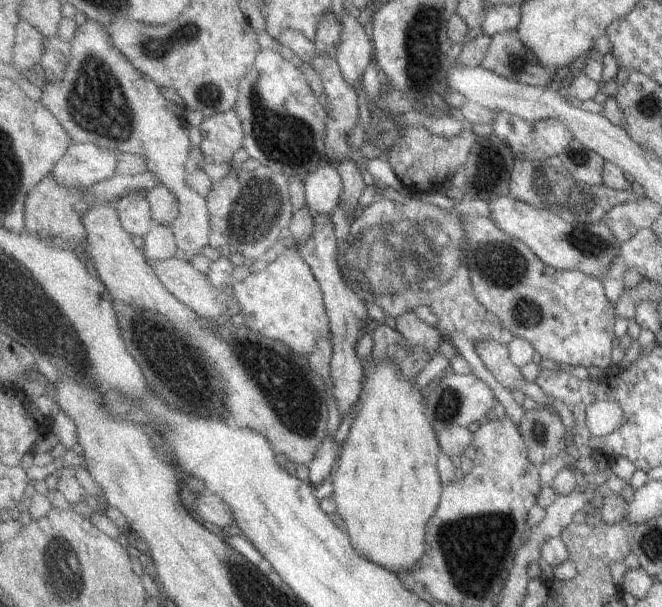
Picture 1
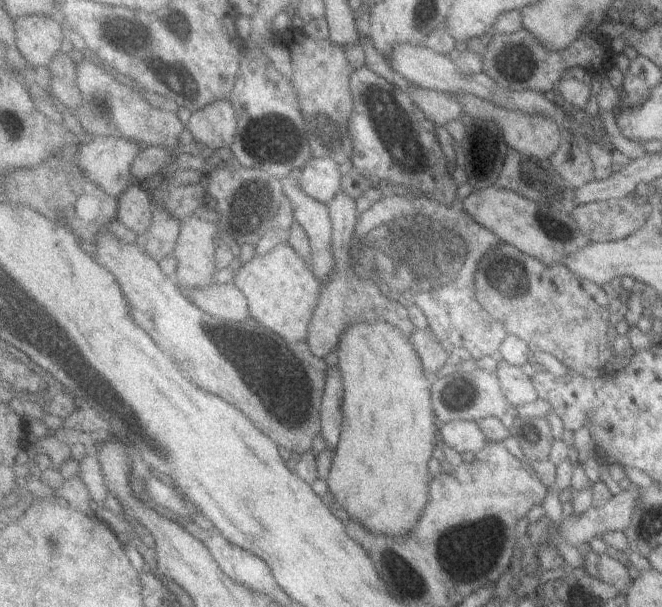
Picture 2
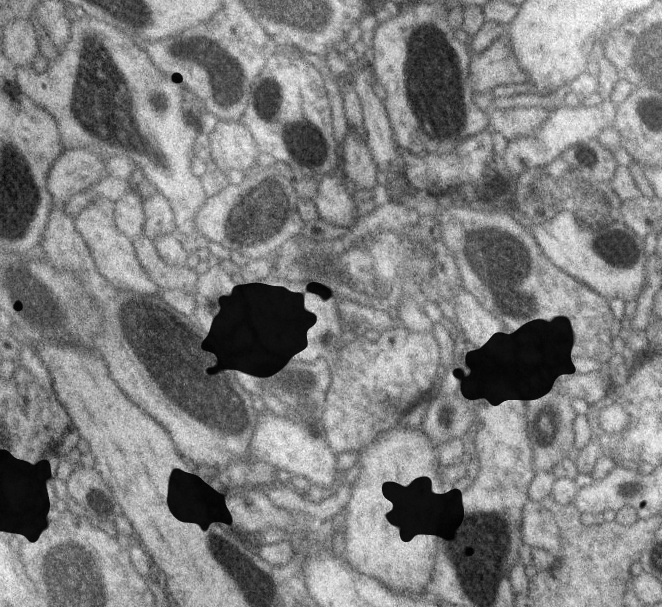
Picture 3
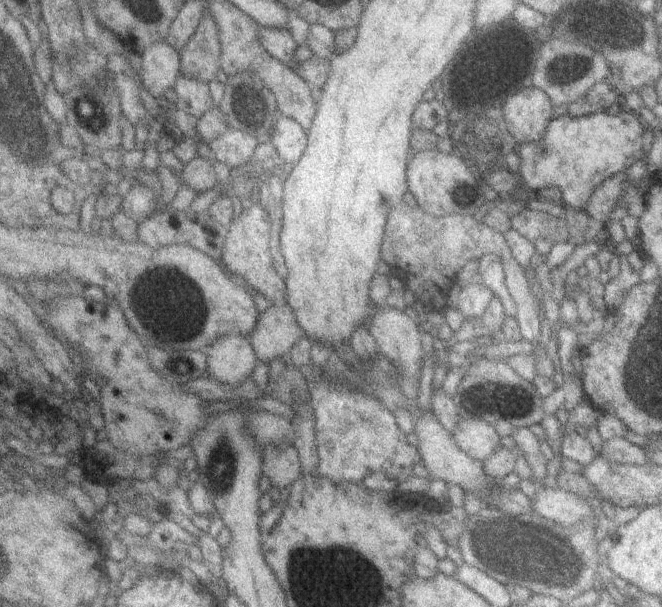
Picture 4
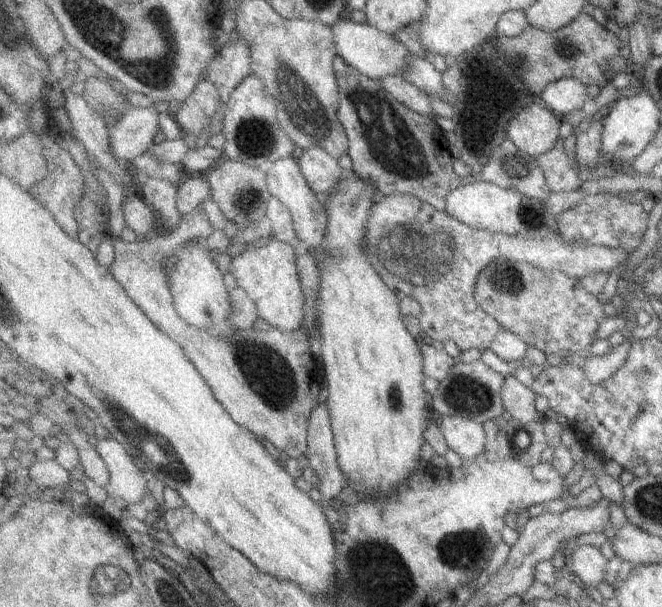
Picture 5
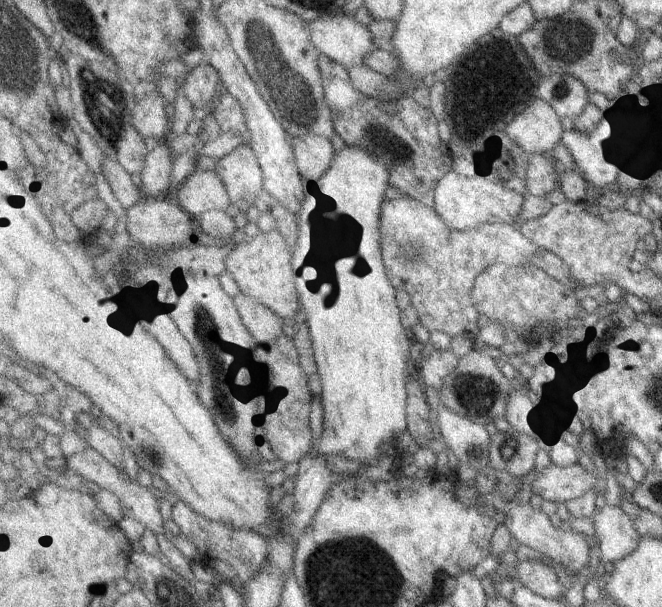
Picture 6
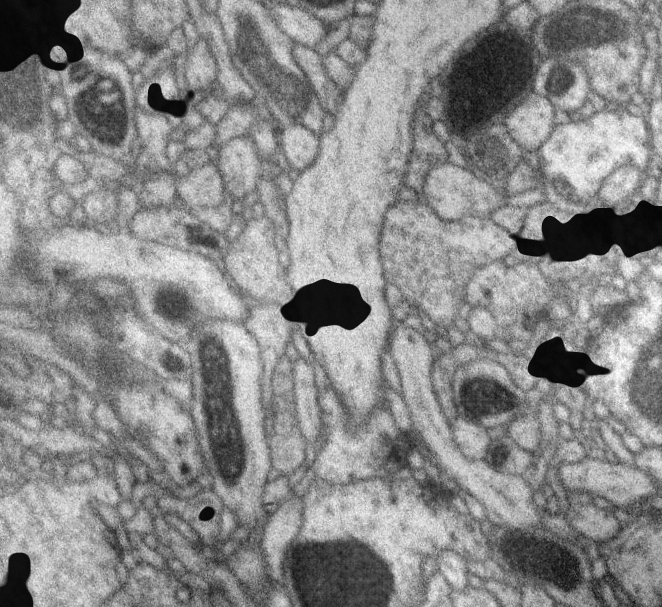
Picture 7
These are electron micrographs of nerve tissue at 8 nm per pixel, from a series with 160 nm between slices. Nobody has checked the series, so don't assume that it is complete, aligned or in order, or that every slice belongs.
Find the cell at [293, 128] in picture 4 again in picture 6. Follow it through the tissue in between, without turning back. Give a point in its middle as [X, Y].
[314, 154]

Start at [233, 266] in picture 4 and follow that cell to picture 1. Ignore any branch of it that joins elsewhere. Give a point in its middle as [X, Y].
[285, 301]

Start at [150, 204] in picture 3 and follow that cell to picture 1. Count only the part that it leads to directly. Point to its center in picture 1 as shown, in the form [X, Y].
[165, 208]

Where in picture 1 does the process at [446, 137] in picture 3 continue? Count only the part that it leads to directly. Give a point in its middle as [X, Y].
[411, 44]

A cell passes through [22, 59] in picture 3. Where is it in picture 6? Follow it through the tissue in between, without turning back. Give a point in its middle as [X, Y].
[32, 4]

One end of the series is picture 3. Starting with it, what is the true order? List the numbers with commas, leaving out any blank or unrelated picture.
3, 1, 2, 5, 6, 7, 4

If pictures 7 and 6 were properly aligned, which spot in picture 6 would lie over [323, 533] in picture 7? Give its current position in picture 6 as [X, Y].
[323, 533]

